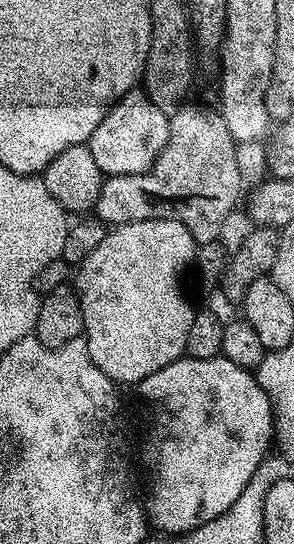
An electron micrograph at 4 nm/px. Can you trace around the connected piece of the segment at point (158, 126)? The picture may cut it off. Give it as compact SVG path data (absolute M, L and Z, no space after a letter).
M144 90L127 91L98 119L98 129L94 129L88 138L88 148L90 153L94 153L94 161L98 161L98 169L105 176L133 175L150 170L158 153L162 153L162 145L166 145L168 140L168 120L169 116L150 101Z

